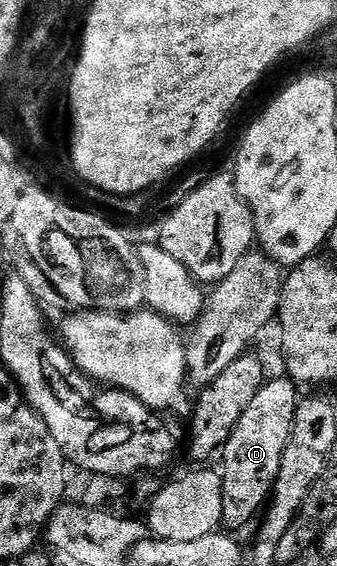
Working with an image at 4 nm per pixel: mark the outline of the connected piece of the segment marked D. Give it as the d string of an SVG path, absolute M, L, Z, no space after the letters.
M288 377L272 379L262 383L255 397L251 397L251 405L247 405L239 417L223 448L225 471L221 481L221 523L224 526L241 527L257 510L258 514L266 506L273 482L277 480L281 458L295 421L299 387Z

